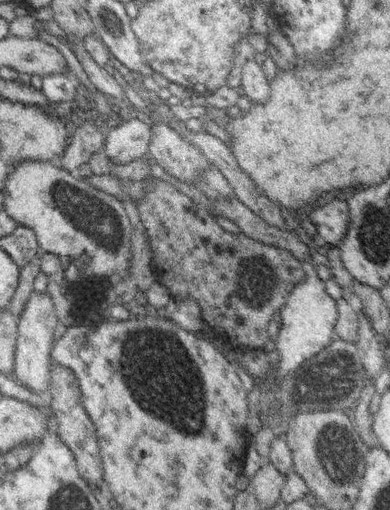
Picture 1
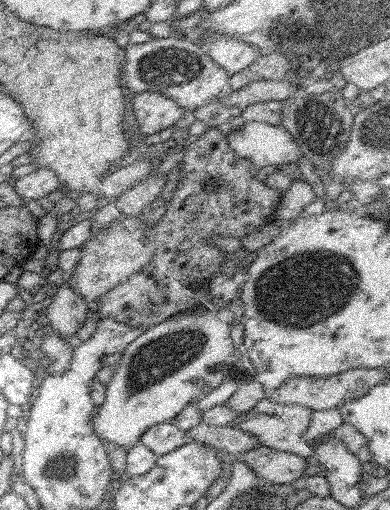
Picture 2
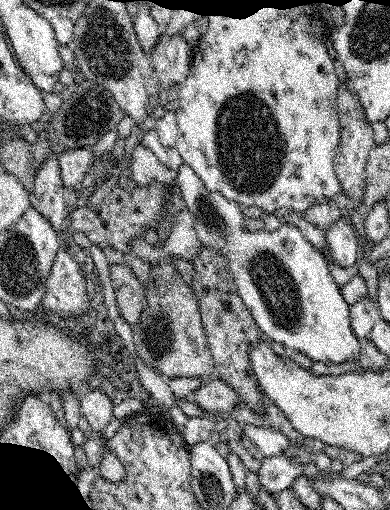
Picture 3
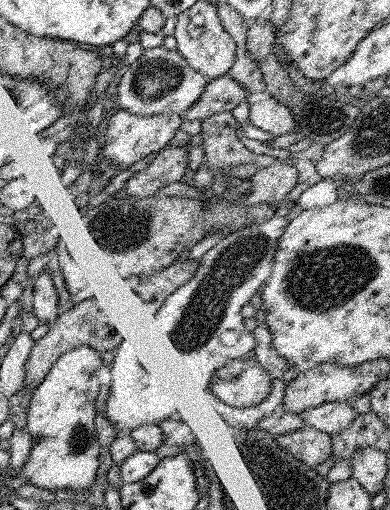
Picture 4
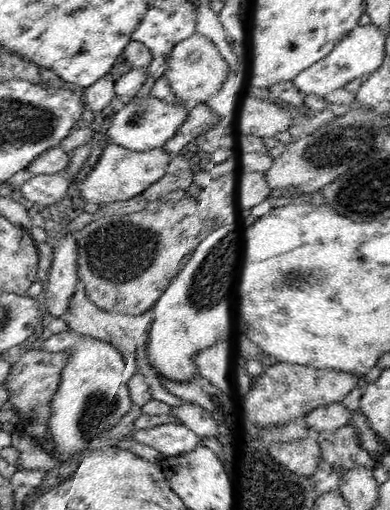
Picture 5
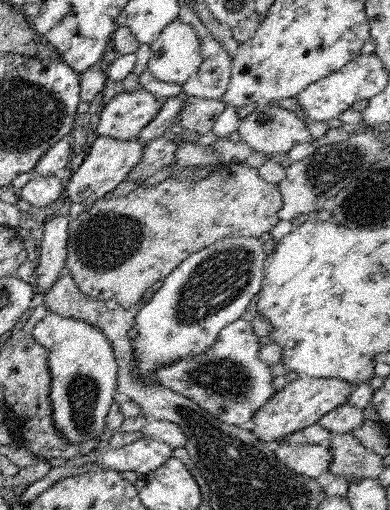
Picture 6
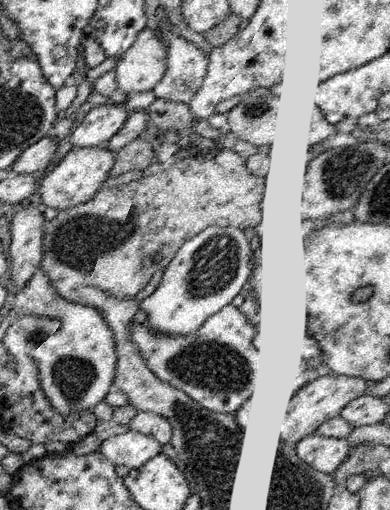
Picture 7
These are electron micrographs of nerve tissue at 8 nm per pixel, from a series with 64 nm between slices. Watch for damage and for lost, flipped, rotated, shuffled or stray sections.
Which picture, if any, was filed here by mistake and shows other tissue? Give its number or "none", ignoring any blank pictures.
none

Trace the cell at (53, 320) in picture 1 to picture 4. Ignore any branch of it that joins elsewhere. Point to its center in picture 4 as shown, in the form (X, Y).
(331, 418)

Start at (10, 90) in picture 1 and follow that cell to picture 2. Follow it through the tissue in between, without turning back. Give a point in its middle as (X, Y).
(0, 484)

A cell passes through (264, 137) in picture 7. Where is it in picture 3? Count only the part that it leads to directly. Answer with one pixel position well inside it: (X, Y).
(75, 164)

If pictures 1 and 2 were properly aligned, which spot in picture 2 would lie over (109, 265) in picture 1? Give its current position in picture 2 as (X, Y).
(203, 350)

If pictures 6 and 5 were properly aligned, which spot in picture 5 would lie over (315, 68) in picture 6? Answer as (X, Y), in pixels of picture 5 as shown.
(305, 52)

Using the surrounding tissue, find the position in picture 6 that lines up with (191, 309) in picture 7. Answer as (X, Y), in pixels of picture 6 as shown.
(192, 322)

